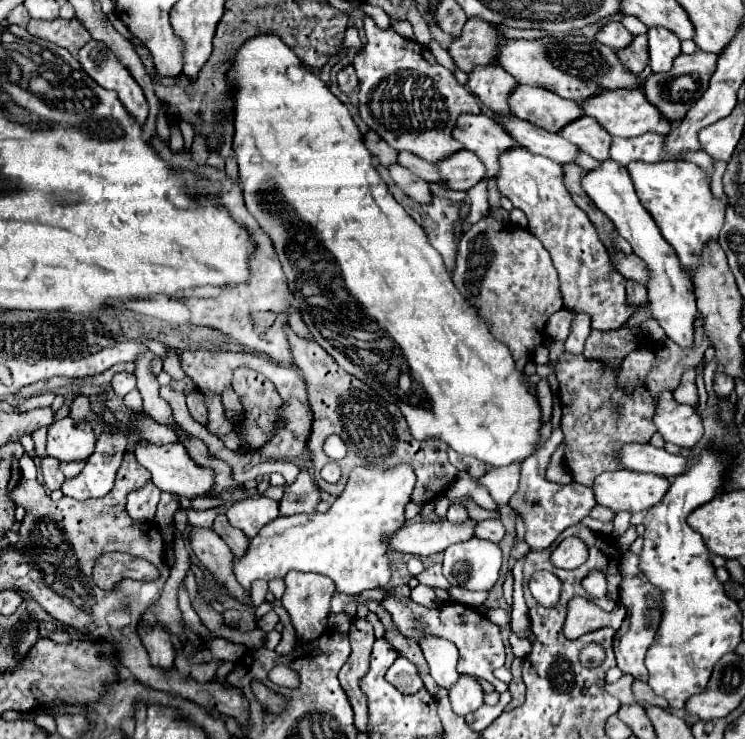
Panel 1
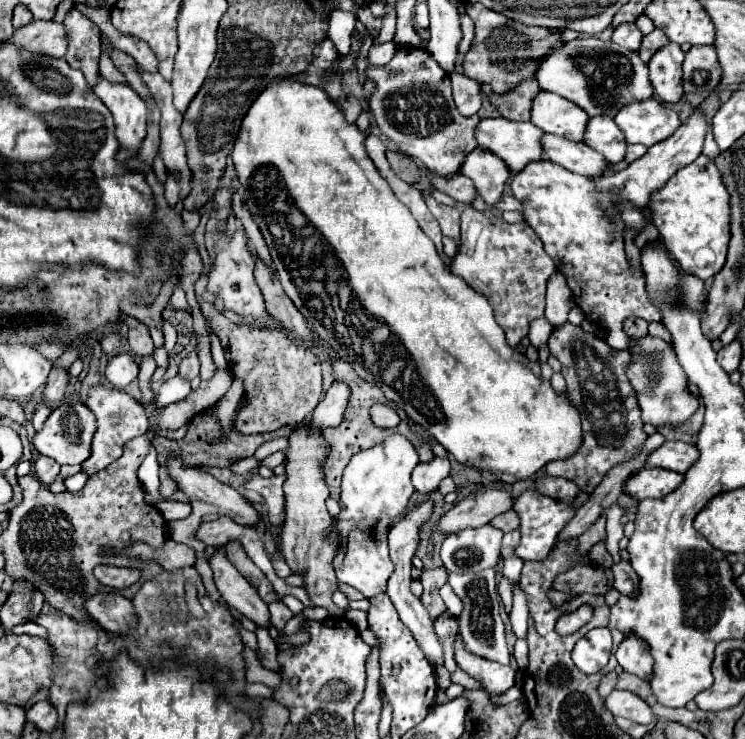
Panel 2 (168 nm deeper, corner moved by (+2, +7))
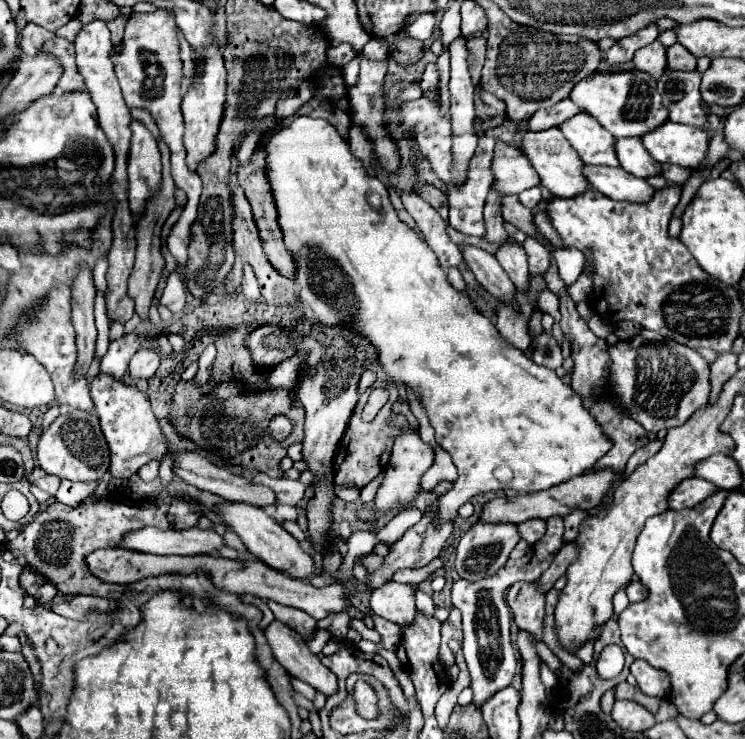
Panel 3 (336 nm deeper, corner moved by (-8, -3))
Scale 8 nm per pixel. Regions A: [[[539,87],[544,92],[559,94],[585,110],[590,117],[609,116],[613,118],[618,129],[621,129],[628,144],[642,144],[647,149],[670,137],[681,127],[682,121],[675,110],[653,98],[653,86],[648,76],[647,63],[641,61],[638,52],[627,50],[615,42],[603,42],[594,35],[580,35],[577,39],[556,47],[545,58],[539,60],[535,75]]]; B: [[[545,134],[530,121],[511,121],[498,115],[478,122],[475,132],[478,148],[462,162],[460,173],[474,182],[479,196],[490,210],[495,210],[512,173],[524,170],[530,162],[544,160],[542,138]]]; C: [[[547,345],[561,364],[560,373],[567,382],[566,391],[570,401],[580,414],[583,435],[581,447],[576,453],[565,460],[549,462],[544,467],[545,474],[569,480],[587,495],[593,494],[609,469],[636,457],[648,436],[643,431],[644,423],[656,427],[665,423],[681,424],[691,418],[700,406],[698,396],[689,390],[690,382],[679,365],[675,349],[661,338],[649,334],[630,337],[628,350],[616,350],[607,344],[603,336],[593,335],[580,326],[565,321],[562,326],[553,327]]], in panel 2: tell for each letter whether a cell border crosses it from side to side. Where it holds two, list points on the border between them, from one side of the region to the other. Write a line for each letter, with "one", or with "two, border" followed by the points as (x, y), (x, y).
A: two, border (652, 98), (629, 102), (614, 118)
B: two, border (478, 146), (485, 147), (499, 157), (512, 172)
C: two, border (628, 350), (631, 361), (625, 369), (625, 374), (636, 397), (640, 418), (644, 422)

